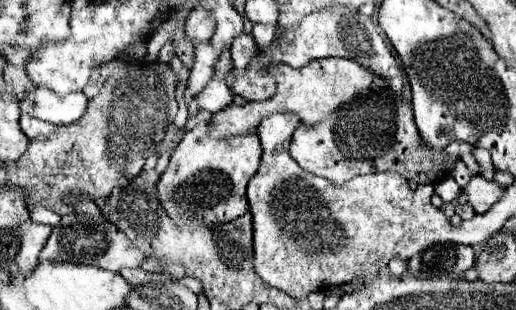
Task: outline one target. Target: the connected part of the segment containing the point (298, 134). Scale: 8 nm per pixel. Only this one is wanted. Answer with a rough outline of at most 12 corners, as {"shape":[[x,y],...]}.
{"shape":[[359,96],[293,132],[303,170],[399,172],[417,184],[449,176],[415,128],[411,104]]}

